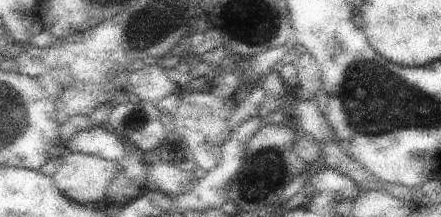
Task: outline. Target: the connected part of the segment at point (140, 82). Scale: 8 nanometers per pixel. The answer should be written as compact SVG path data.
M160 64L145 65L143 68L128 73L128 83L123 88L122 96L133 92L141 101L152 103L164 96L179 92L179 82L171 81L169 71Z

